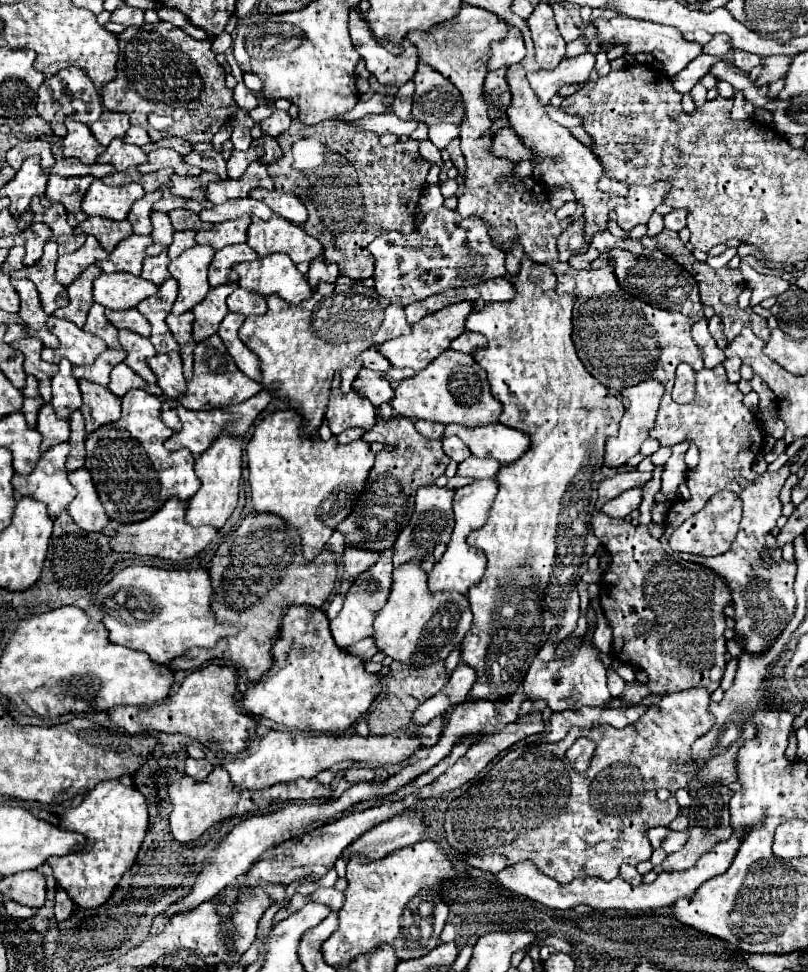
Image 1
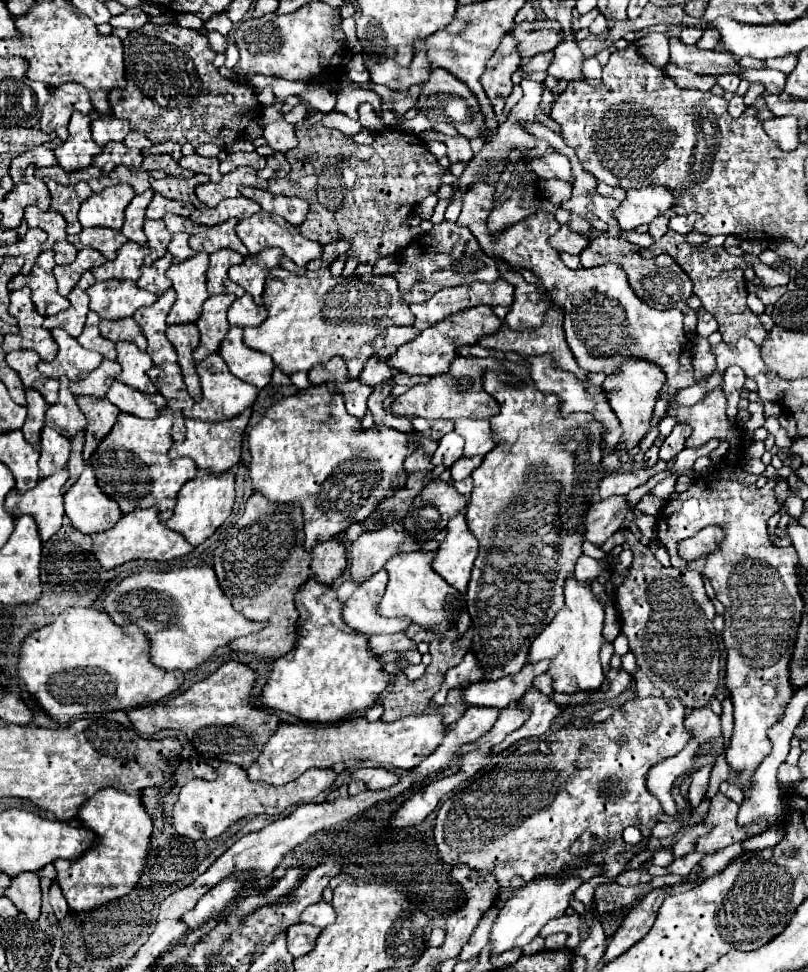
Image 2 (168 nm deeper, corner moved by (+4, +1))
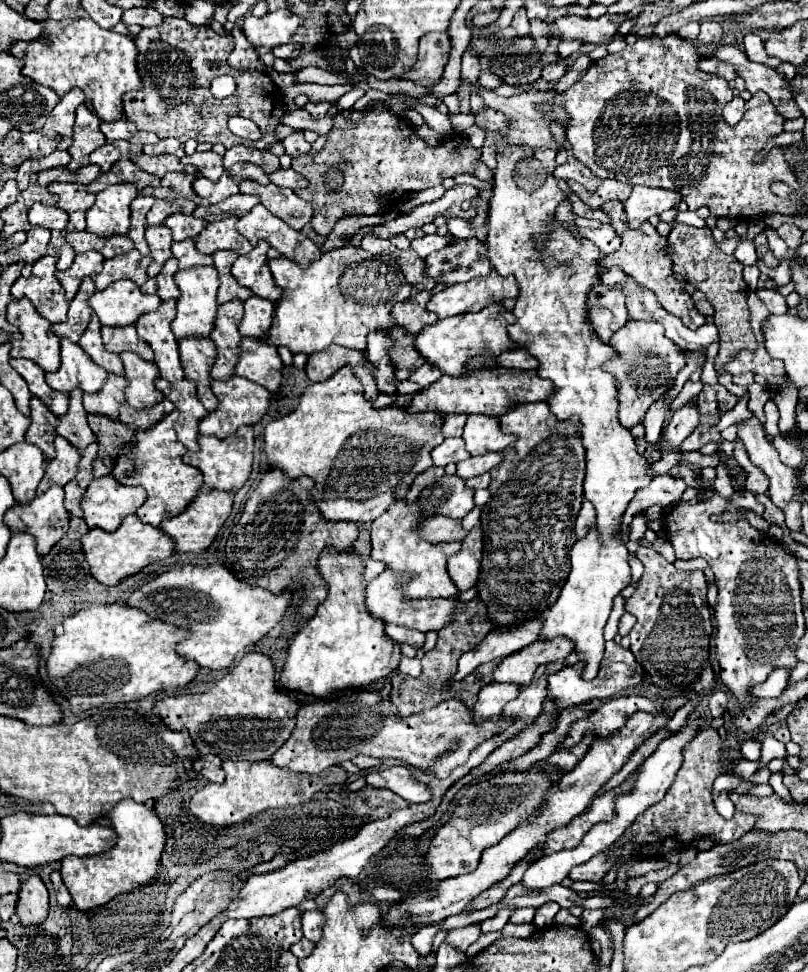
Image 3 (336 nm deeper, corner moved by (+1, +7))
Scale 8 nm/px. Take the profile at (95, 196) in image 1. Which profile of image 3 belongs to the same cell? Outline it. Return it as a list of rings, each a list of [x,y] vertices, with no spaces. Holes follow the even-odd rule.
[[[112,184],[96,194],[94,206],[86,212],[86,230],[98,236],[112,236],[112,234],[126,234],[130,224],[130,200],[138,196],[134,184]]]

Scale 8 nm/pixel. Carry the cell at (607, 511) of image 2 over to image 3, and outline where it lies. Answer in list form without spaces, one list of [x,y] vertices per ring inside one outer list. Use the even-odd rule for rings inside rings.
[[[584,500],[582,502],[582,508],[580,508],[580,512],[578,512],[578,520],[576,520],[576,534],[578,534],[578,538],[584,538],[586,534],[588,534],[588,530],[592,528],[596,524],[596,516],[594,516],[594,506],[588,502],[588,500]]]

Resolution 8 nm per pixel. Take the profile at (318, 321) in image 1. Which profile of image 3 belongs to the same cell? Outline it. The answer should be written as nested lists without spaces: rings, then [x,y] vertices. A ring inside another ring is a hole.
[[[356,246],[330,250],[320,260],[302,266],[286,256],[268,260],[274,282],[284,290],[276,302],[272,326],[266,342],[272,346],[286,346],[292,354],[314,354],[330,344],[344,348],[366,350],[366,336],[370,332],[388,332],[392,324],[392,308],[408,300],[410,284],[400,266],[388,254],[370,254]]]

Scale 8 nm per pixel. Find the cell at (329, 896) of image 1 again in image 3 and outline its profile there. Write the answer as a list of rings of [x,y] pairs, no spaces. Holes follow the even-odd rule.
[[[308,910],[304,912],[304,920],[302,920],[302,932],[308,940],[318,942],[322,936],[322,928],[326,924],[326,916],[322,910]]]

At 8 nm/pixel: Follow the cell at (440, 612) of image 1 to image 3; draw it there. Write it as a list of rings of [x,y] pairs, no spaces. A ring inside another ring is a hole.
[[[398,500],[388,508],[378,520],[372,522],[372,558],[386,564],[388,570],[408,576],[406,582],[402,582],[400,590],[404,600],[422,600],[422,598],[456,598],[458,588],[452,582],[452,578],[446,572],[446,560],[450,554],[456,554],[460,550],[460,542],[450,544],[428,544],[420,540],[414,532],[416,524],[420,520],[420,508],[416,504],[404,504]]]

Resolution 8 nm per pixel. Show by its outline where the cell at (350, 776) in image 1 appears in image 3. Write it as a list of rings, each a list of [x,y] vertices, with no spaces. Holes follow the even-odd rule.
[[[390,766],[386,770],[366,772],[366,782],[374,788],[390,788],[392,792],[396,792],[408,802],[428,800],[426,784],[414,780],[406,766]]]

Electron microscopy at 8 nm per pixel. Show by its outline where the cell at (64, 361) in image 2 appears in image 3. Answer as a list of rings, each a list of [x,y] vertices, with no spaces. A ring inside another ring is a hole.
[[[60,338],[62,342],[62,364],[56,372],[46,374],[46,382],[50,388],[60,392],[70,392],[72,388],[80,388],[84,392],[98,392],[108,376],[108,372],[94,364],[86,352],[68,338]]]

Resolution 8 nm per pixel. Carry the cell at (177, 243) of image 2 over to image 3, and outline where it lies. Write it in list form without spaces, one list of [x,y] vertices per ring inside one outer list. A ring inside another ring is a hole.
[[[194,238],[182,240],[182,242],[174,242],[172,244],[172,254],[178,260],[180,268],[190,268],[190,266],[210,266],[212,258],[198,252],[194,246]]]

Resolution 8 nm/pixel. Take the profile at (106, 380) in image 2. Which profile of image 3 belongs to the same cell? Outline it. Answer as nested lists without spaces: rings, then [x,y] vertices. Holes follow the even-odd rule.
[[[108,374],[102,390],[94,394],[84,394],[86,412],[100,412],[104,416],[118,418],[118,406],[120,406],[120,400],[124,400],[126,384],[128,384],[126,376]]]

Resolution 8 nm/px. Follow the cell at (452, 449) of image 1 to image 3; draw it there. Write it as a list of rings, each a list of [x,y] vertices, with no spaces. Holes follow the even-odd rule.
[[[446,438],[440,446],[436,446],[432,450],[432,460],[434,460],[434,466],[446,466],[450,462],[462,462],[470,458],[468,450],[464,448],[464,440],[462,438]]]

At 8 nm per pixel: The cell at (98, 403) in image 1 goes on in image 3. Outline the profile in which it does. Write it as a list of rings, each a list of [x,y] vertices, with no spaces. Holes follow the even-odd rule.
[[[88,414],[88,424],[98,438],[98,456],[92,462],[94,476],[108,476],[112,460],[120,454],[124,440],[132,440],[132,430],[120,420],[112,420],[102,414]]]

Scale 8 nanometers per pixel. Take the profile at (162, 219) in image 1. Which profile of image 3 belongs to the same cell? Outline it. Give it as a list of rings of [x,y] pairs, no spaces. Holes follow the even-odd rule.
[[[156,224],[146,228],[146,242],[150,246],[150,256],[152,262],[148,266],[148,276],[156,276],[162,268],[162,264],[172,256],[170,246],[172,246],[172,232],[168,232],[168,226]]]

